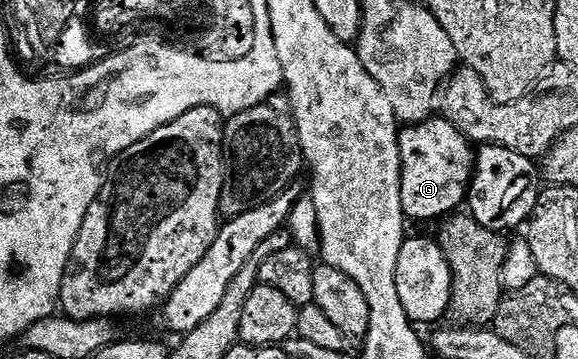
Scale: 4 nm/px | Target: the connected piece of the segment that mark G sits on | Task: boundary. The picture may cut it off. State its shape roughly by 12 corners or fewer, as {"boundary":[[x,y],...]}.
{"boundary":[[436,115],[400,129],[409,222],[465,204],[474,145]]}

